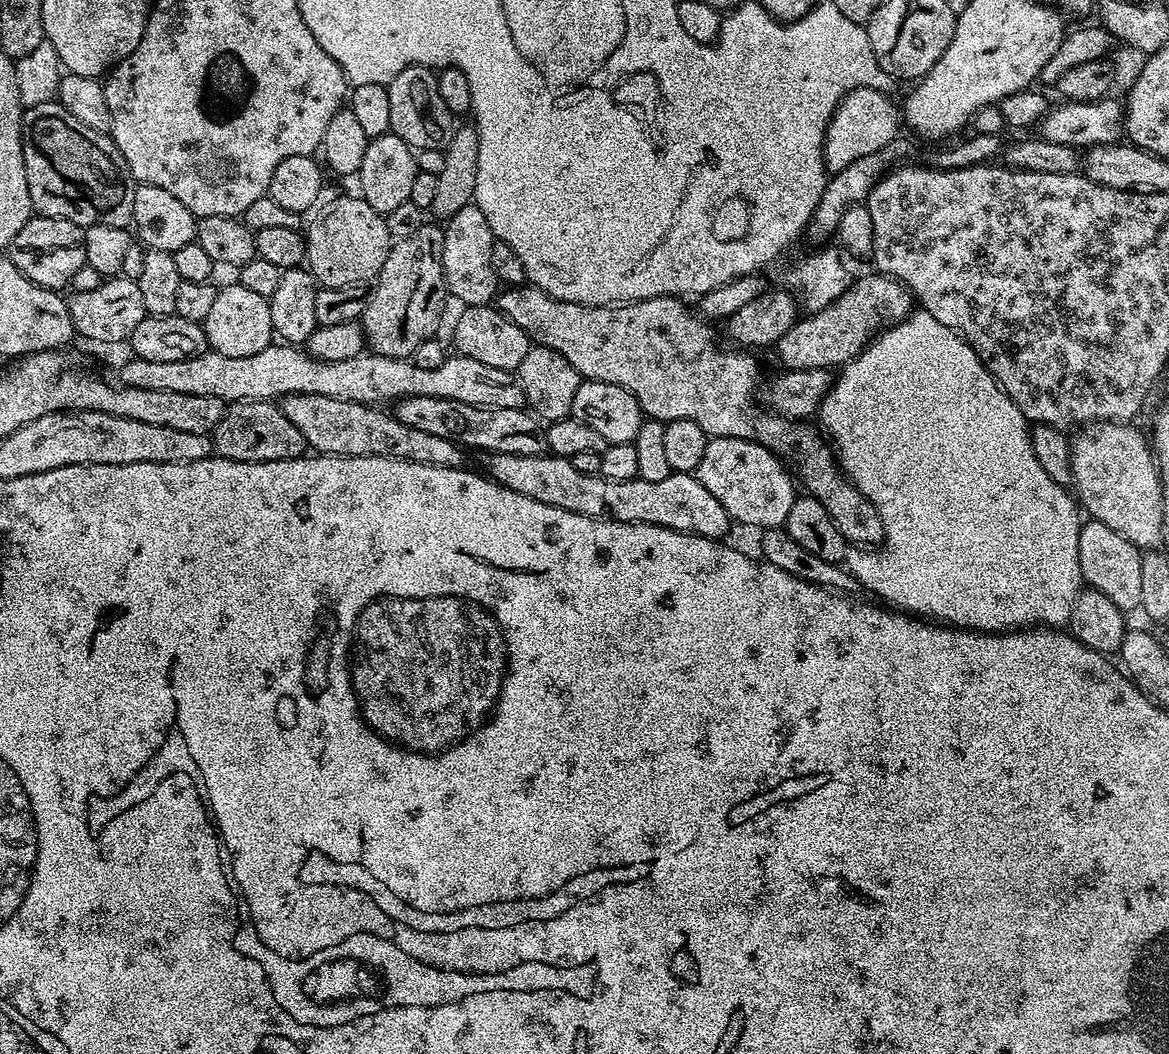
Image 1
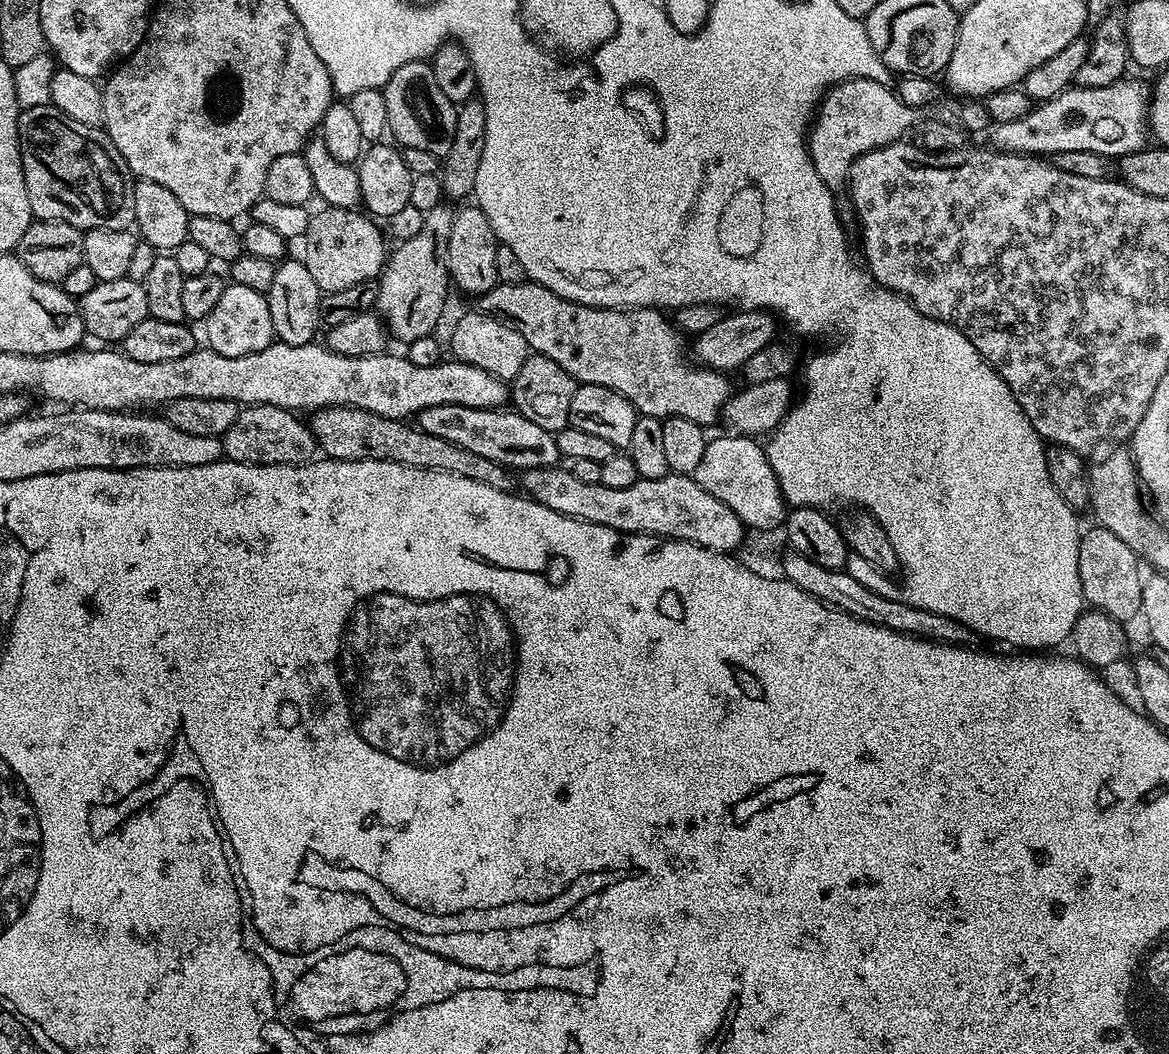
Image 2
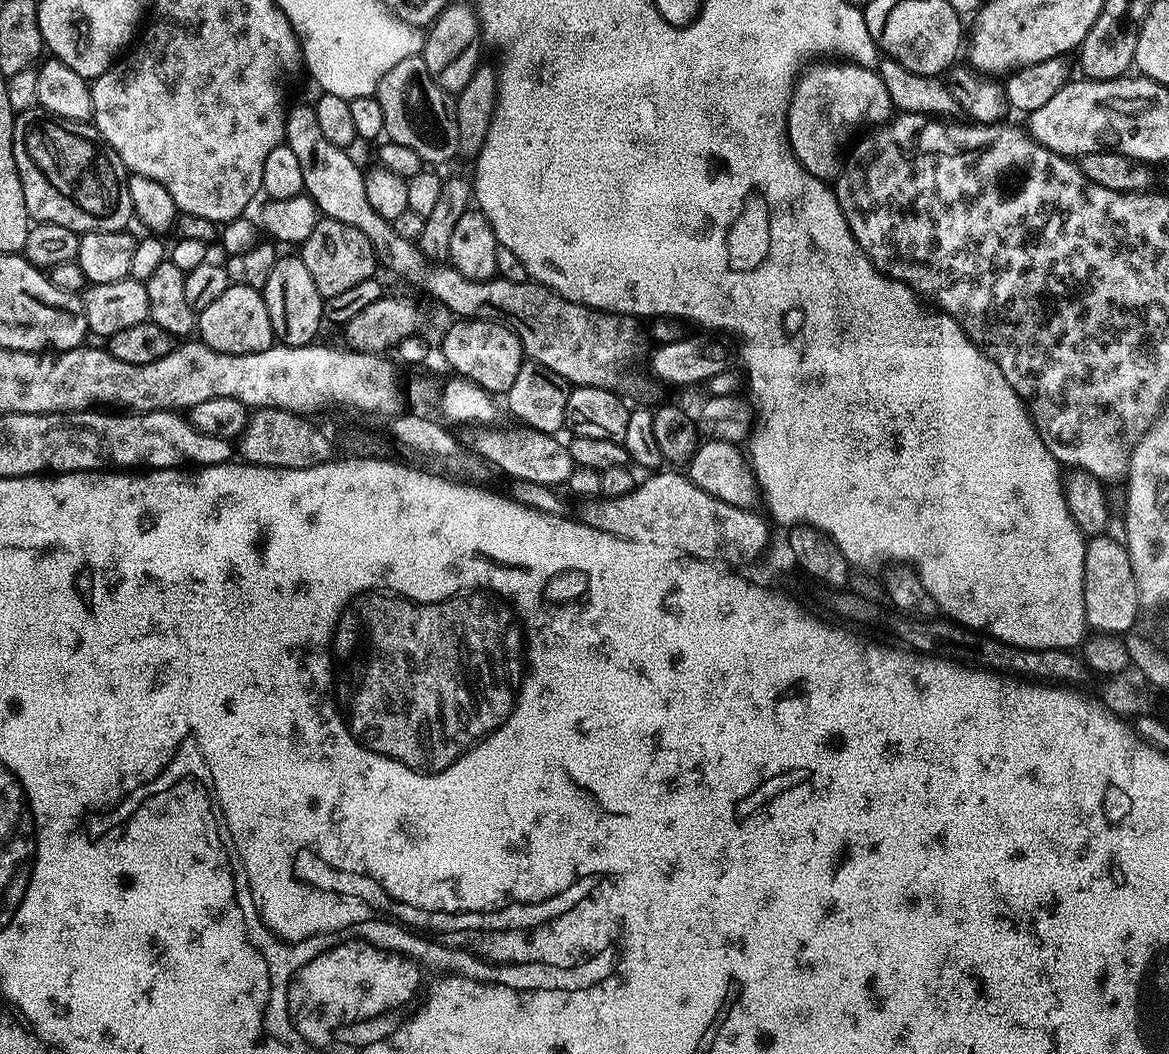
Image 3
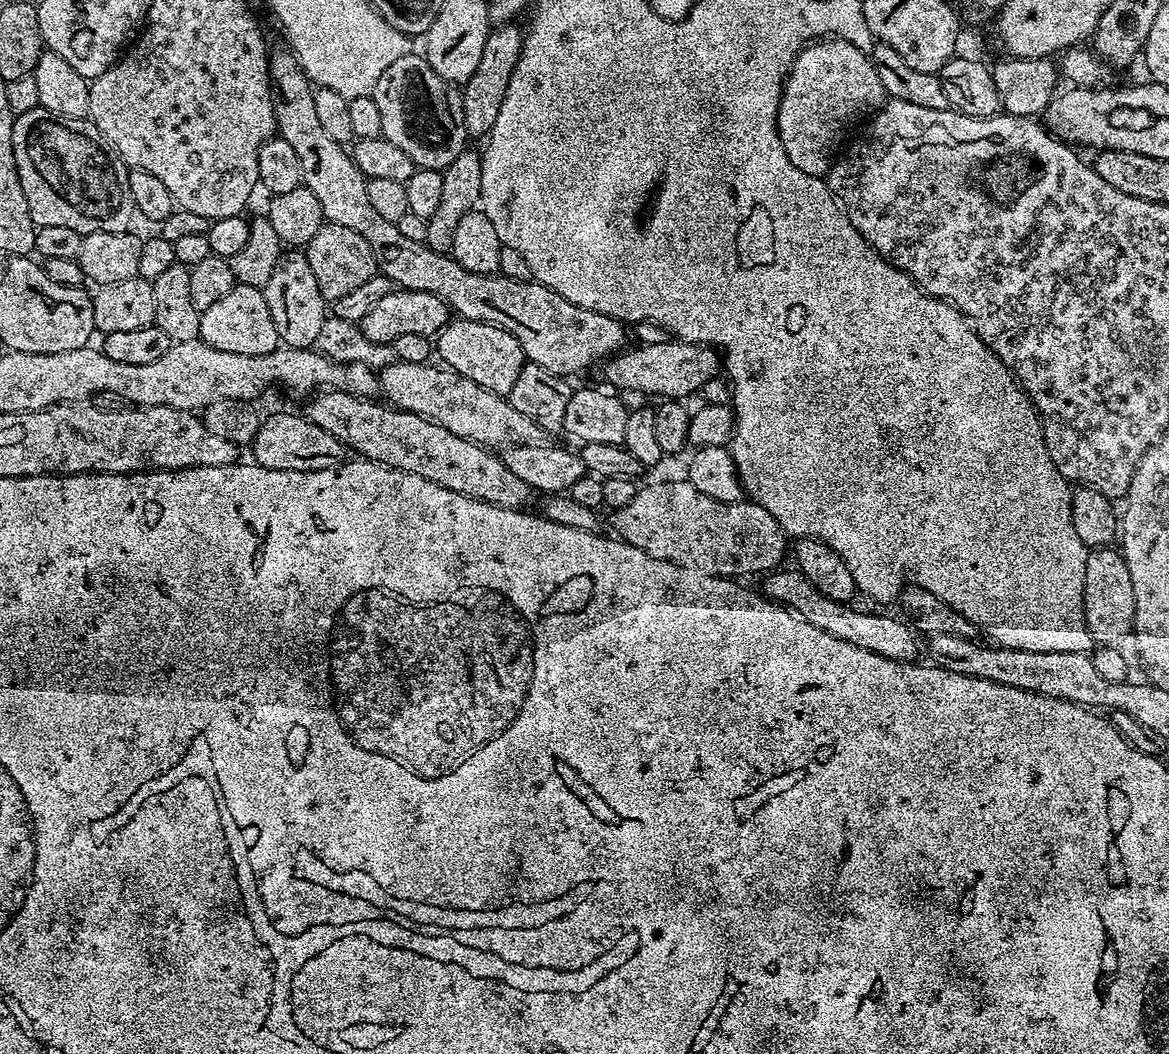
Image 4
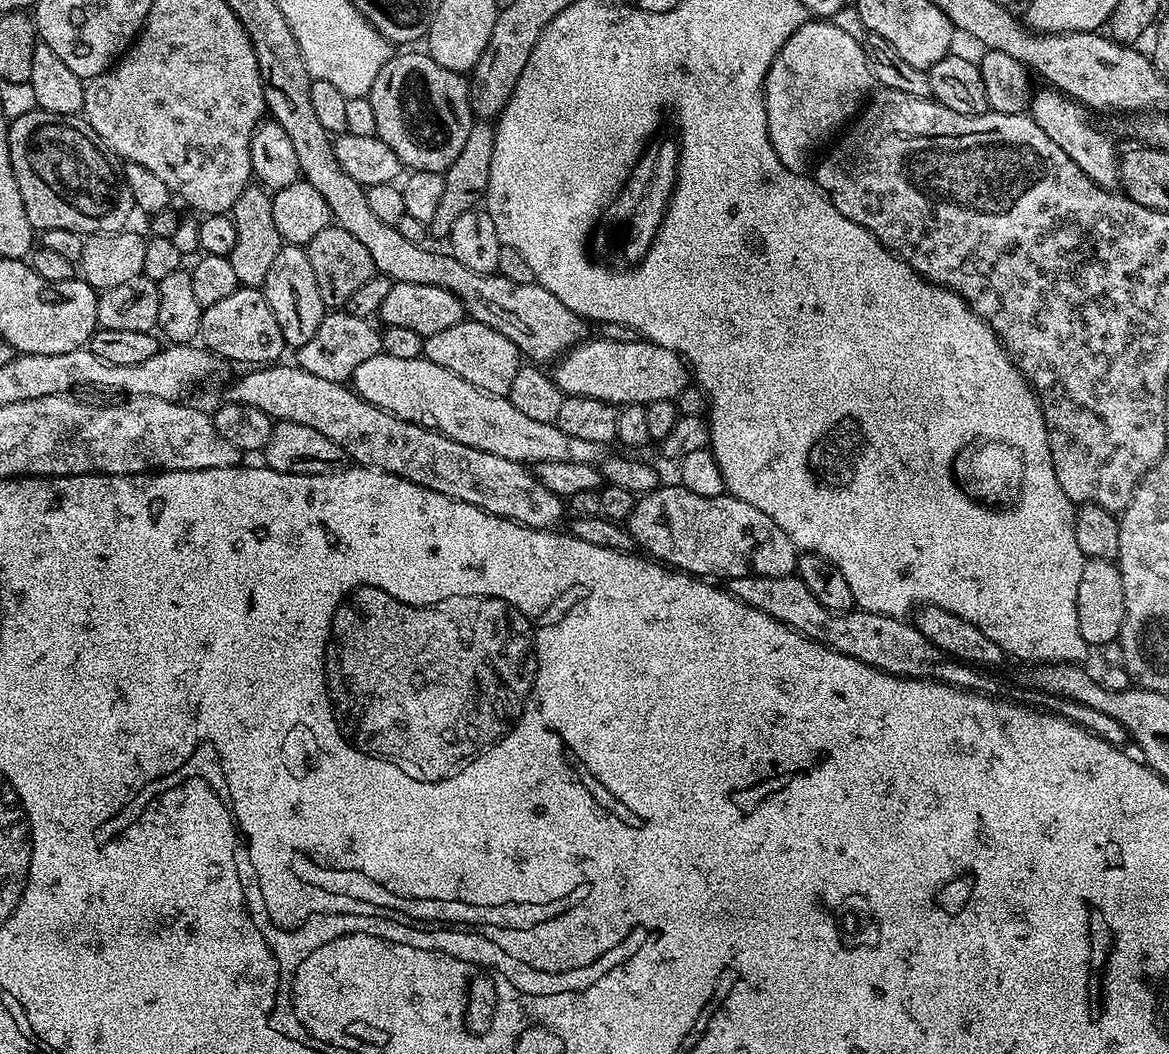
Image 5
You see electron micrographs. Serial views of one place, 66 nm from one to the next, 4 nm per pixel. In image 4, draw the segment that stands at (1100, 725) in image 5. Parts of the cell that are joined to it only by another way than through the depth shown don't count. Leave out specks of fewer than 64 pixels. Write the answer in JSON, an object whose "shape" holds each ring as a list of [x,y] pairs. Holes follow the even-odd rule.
{"shape":[[[795,566],[781,567],[763,577],[763,595],[797,612],[810,626],[818,626],[818,630],[826,630],[826,634],[834,634],[854,646],[862,646],[862,650],[870,650],[874,654],[882,654],[888,660],[915,661],[917,635],[903,619],[895,620],[892,616],[879,616],[876,612],[854,612],[845,603],[826,598]]]}

